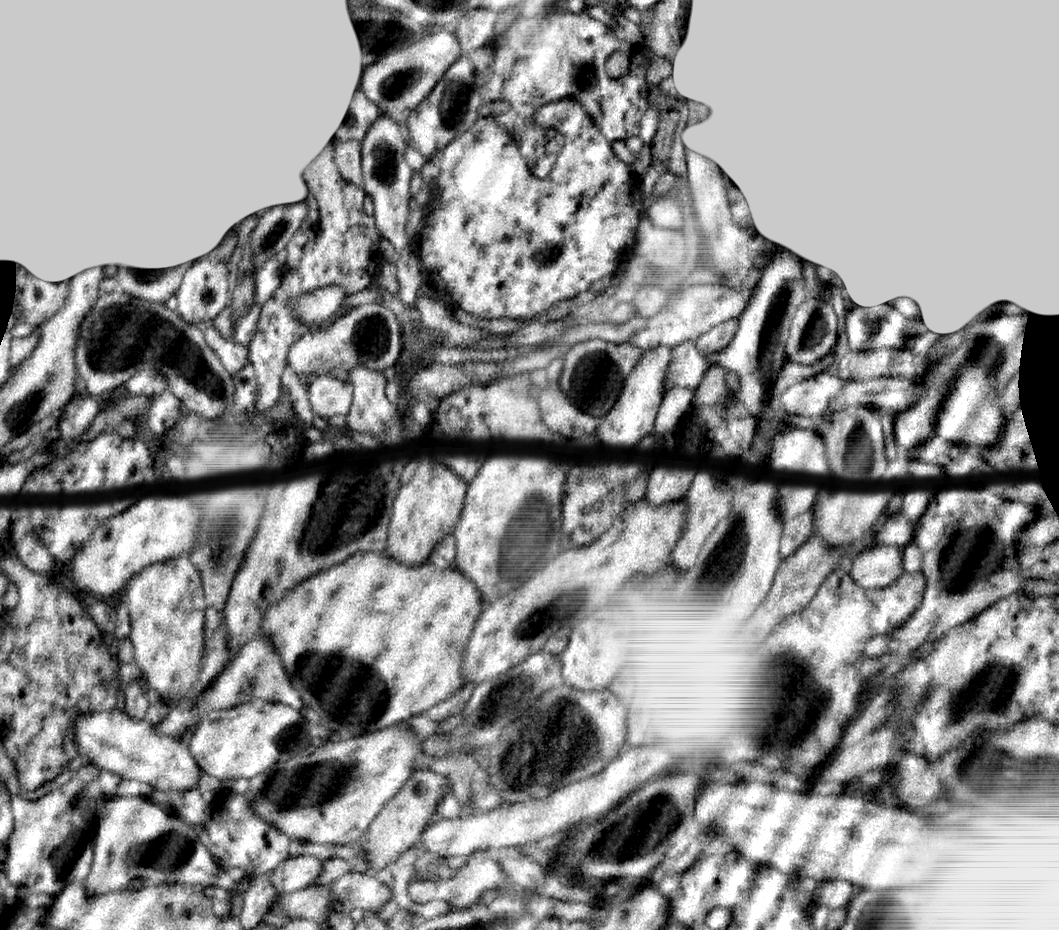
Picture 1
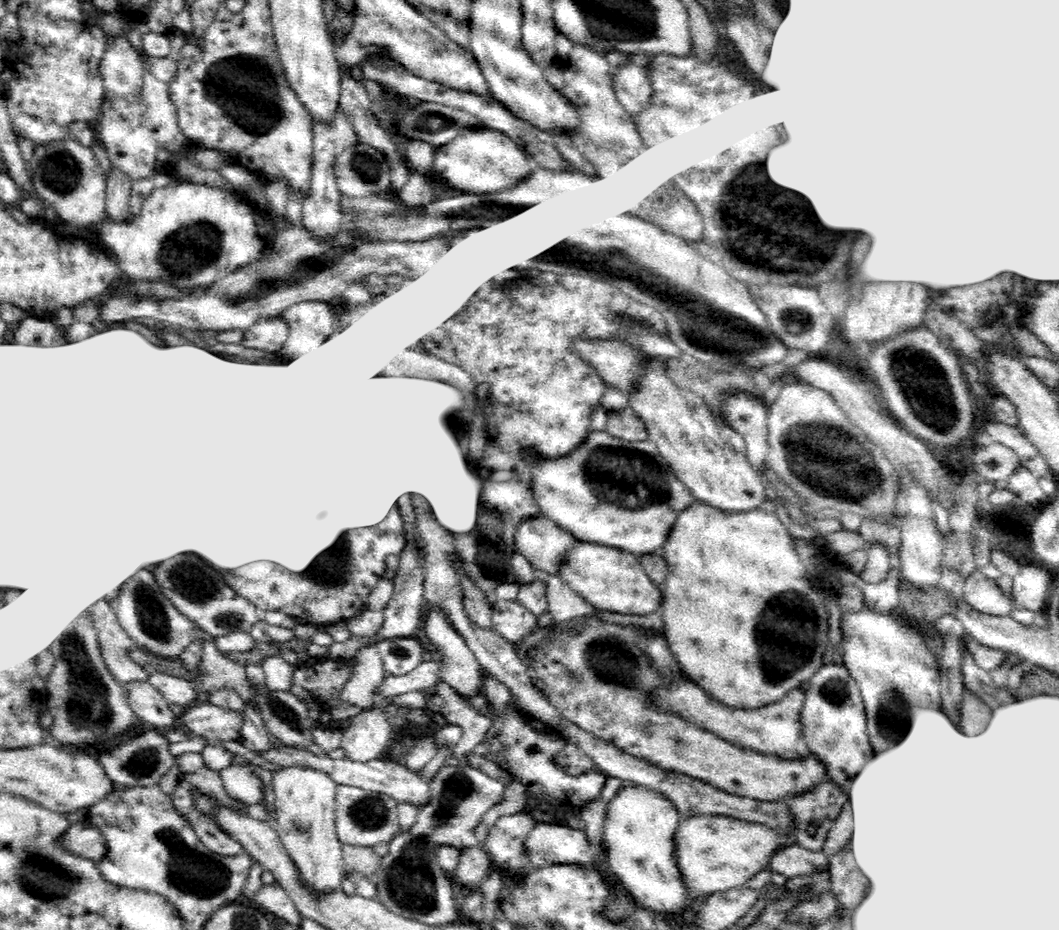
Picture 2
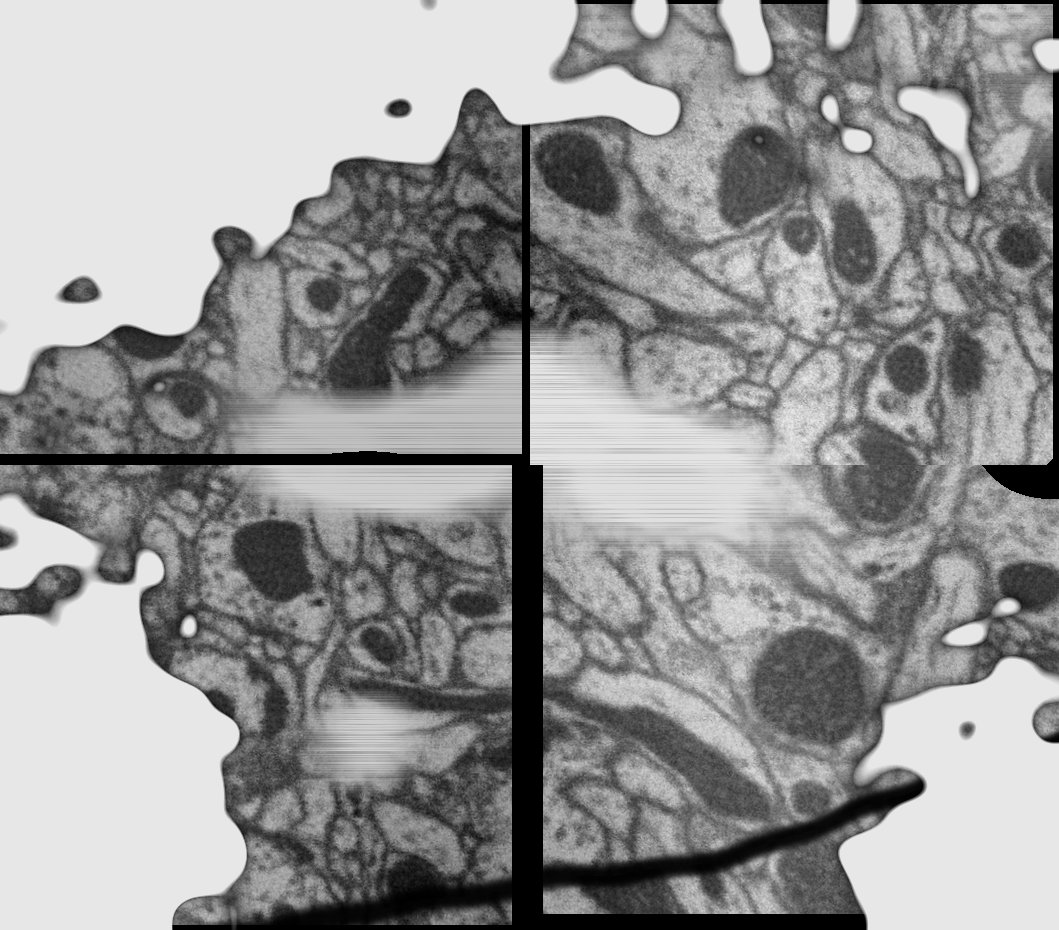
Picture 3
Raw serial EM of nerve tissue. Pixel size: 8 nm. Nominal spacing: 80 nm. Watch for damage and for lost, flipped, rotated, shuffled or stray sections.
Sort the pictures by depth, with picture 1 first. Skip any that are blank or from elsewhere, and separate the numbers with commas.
1, 3, 2

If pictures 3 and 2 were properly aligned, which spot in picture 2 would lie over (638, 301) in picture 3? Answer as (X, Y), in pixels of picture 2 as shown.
(683, 779)

